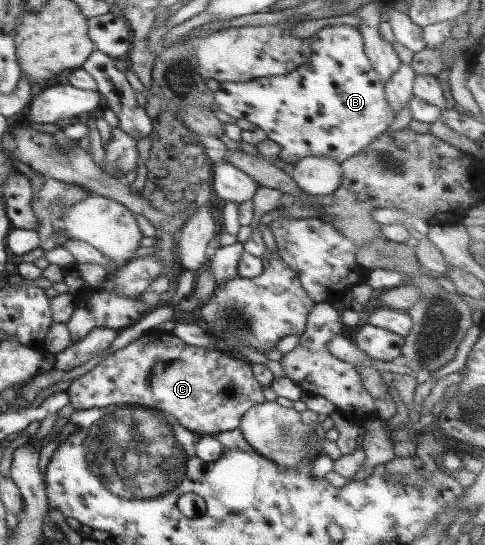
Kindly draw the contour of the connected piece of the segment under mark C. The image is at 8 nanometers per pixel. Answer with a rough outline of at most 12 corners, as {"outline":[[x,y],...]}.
{"outline":[[147,331],[73,378],[74,410],[137,404],[196,435],[263,403],[250,363]]}

